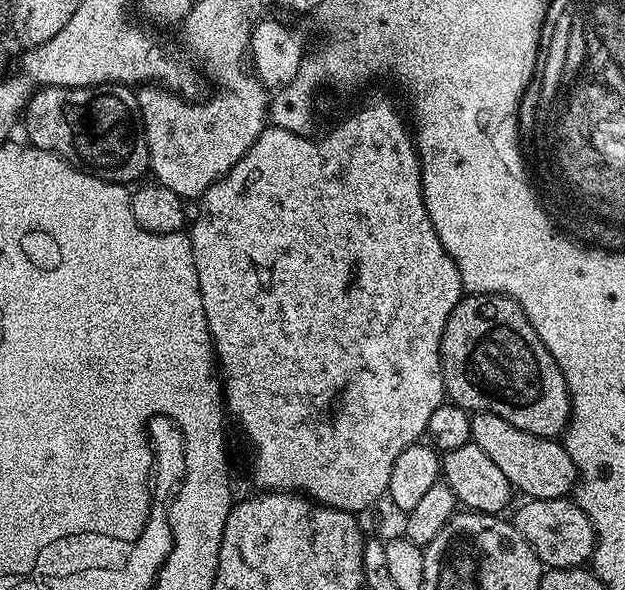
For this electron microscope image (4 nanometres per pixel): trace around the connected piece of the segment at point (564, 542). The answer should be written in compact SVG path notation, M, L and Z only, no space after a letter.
M557 497L552 500L524 499L513 515L515 529L529 542L537 558L547 568L577 568L586 565L595 552L593 522L574 499Z

